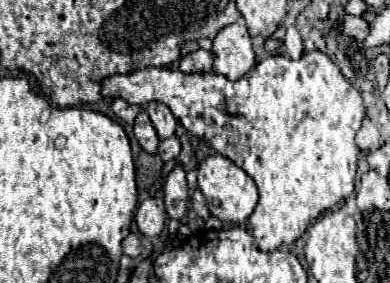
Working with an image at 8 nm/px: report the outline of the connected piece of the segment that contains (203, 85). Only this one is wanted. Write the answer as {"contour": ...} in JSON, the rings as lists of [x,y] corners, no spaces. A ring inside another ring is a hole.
{"contour":[[[319,50],[307,52],[299,60],[269,56],[237,82],[227,82],[227,78],[213,72],[183,74],[169,68],[141,68],[129,74],[113,74],[103,78],[101,96],[123,98],[125,102],[141,108],[153,100],[163,102],[191,134],[203,138],[219,154],[243,168],[259,188],[259,202],[249,216],[249,224],[255,246],[263,252],[277,250],[283,244],[293,244],[303,236],[311,222],[353,192],[359,156],[355,134],[365,118],[365,106],[361,94],[343,78],[341,70],[331,62],[331,58]],[[233,130],[239,132],[237,142],[233,142]]]}

